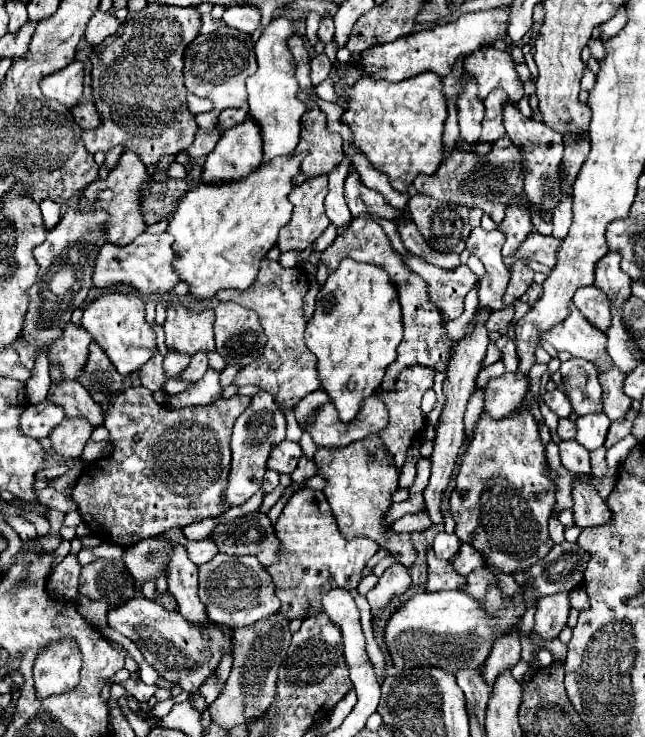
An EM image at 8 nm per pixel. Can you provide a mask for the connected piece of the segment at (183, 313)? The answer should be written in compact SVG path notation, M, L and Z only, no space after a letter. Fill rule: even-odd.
M171 303L167 307L167 319L163 323L167 335L167 347L179 353L211 351L213 341L213 309L193 311L183 303Z

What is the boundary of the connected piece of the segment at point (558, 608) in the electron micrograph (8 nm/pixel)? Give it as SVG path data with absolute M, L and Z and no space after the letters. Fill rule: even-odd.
M559 591L549 597L539 597L533 631L543 641L551 641L565 627L567 615L569 615L569 591Z

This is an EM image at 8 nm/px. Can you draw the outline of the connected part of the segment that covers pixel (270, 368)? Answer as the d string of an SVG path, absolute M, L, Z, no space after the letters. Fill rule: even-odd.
M263 257L259 275L255 283L247 291L239 289L221 289L217 291L219 301L235 301L243 307L251 307L265 329L267 345L263 351L265 363L251 363L239 371L239 377L235 377L235 385L257 385L277 397L277 401L295 405L299 403L307 393L317 391L321 387L319 373L317 373L317 359L305 345L305 327L307 319L303 315L303 299L307 293L307 273L301 267L283 267L281 261L273 261L269 257Z

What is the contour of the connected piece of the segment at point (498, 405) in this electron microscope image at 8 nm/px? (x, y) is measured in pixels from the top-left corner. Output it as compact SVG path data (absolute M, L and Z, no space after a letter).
M521 371L505 373L497 379L491 379L485 387L485 409L493 419L511 415L521 401L527 397L531 387L531 377Z

